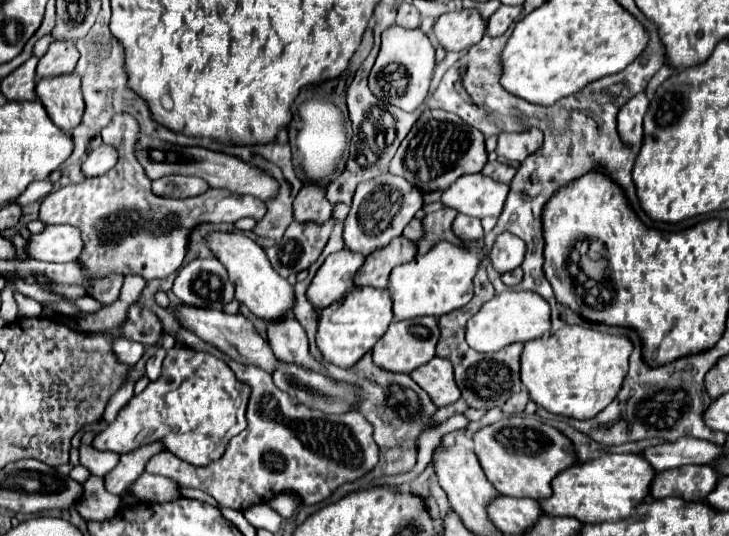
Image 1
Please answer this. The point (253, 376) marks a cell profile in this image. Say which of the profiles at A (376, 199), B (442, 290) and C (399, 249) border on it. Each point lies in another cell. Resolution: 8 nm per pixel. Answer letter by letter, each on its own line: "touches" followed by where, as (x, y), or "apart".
A: apart
B: apart
C: apart

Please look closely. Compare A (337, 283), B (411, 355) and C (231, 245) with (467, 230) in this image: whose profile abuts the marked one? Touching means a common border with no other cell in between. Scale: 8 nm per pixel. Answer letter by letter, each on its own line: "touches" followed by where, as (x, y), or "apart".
A: apart
B: apart
C: apart

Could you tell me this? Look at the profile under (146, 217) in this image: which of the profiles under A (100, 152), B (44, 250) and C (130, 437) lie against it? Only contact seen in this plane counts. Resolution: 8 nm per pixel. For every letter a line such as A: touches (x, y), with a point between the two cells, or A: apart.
A: touches (113, 165)
B: touches (73, 226)
C: apart

